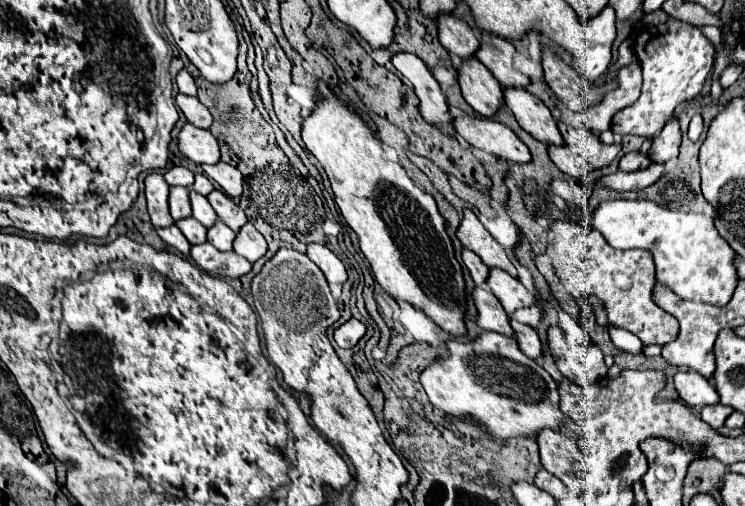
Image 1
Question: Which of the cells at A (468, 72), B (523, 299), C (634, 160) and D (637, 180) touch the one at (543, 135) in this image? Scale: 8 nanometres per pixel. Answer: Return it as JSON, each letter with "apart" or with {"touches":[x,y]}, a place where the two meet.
{"A":{"touches":[502,97]},"B":"apart","C":"apart","D":"apart"}

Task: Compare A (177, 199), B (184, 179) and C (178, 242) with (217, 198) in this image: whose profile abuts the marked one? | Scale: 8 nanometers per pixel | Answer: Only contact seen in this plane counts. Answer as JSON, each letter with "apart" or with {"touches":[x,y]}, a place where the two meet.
{"A":"apart","B":"apart","C":"apart"}

